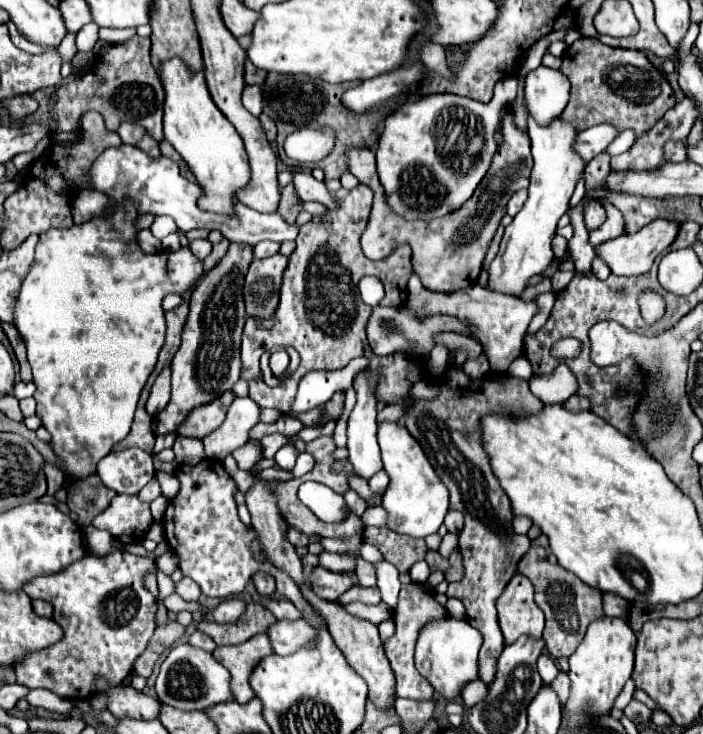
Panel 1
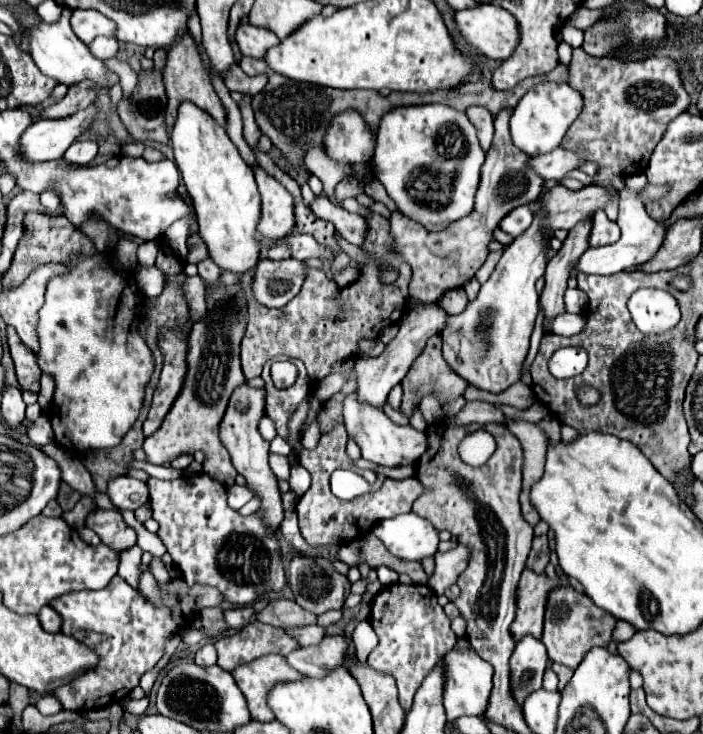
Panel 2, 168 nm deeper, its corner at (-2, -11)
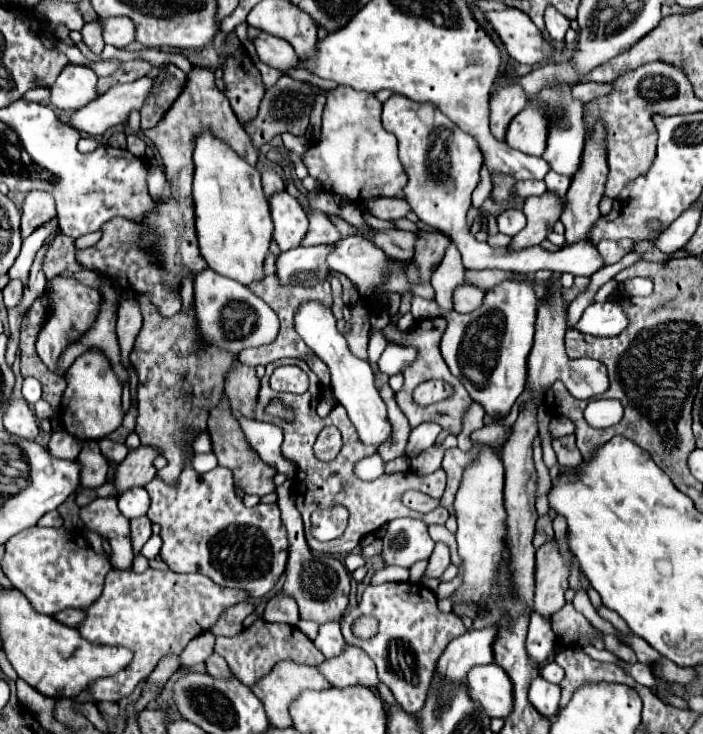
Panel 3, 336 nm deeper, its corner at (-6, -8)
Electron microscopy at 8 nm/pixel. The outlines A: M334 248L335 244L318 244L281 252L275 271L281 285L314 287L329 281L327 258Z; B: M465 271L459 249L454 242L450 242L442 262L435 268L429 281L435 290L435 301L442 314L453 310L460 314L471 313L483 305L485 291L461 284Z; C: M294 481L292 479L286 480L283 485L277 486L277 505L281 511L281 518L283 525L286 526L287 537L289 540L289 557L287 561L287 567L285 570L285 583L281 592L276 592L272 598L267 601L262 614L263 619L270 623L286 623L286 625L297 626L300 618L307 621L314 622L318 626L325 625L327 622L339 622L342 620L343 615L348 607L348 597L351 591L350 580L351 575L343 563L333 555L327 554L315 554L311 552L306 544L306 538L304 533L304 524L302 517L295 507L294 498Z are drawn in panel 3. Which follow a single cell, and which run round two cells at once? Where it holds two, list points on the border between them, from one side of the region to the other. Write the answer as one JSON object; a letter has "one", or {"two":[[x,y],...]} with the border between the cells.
{"A":"one","B":{"two":[[460,283],[452,292],[454,309]]},"C":{"two":[[282,591],[288,593],[295,600],[300,617]]}}

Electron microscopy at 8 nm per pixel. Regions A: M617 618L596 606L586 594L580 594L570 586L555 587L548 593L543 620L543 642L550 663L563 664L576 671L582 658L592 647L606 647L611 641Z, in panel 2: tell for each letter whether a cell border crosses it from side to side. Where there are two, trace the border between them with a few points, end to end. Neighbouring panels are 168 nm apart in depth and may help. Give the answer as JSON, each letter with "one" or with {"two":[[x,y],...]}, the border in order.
{"A":"one"}

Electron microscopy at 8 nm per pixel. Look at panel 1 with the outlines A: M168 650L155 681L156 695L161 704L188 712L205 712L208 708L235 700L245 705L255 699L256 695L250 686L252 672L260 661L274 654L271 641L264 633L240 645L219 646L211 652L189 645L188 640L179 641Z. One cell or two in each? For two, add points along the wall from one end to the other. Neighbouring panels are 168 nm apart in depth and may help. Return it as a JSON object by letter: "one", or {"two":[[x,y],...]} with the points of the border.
{"A":{"two":[[211,651],[211,654],[228,671],[230,675],[229,685],[235,699]]}}

